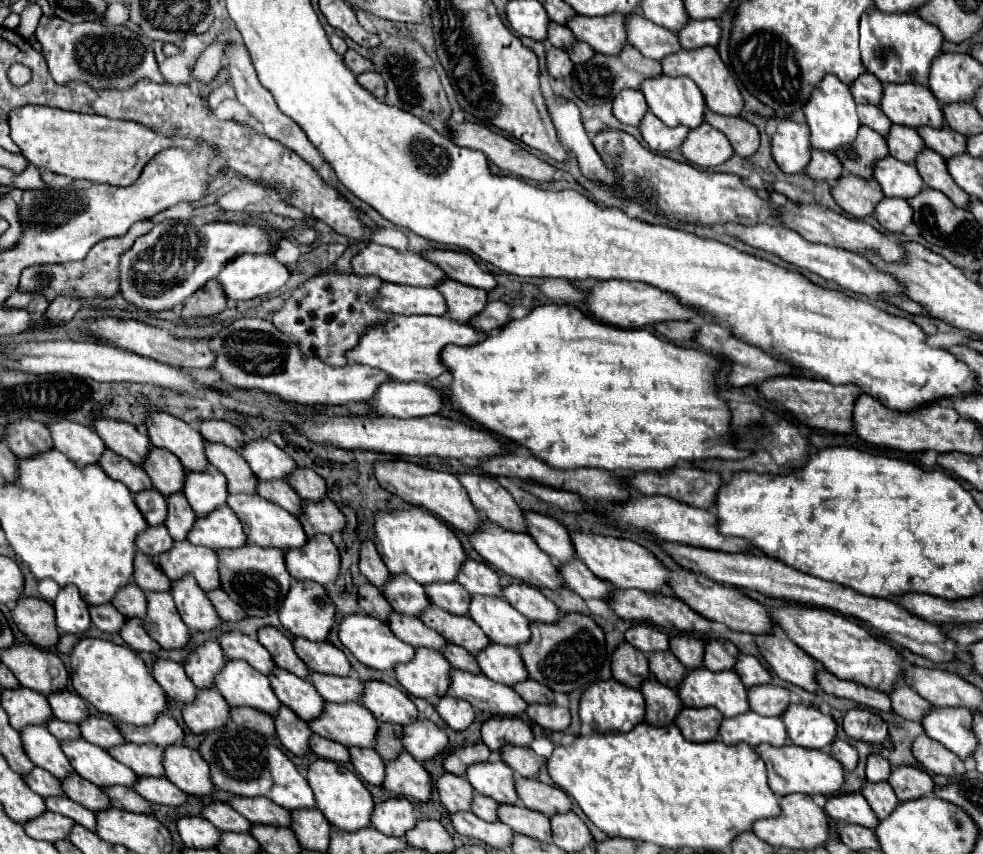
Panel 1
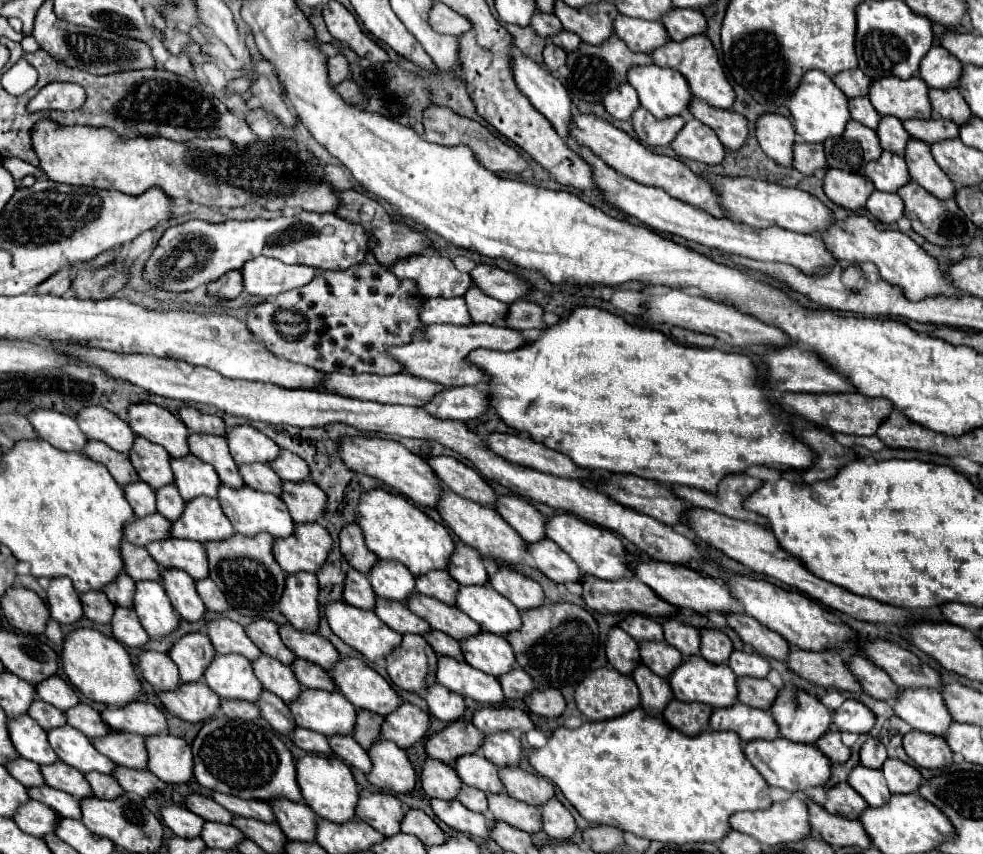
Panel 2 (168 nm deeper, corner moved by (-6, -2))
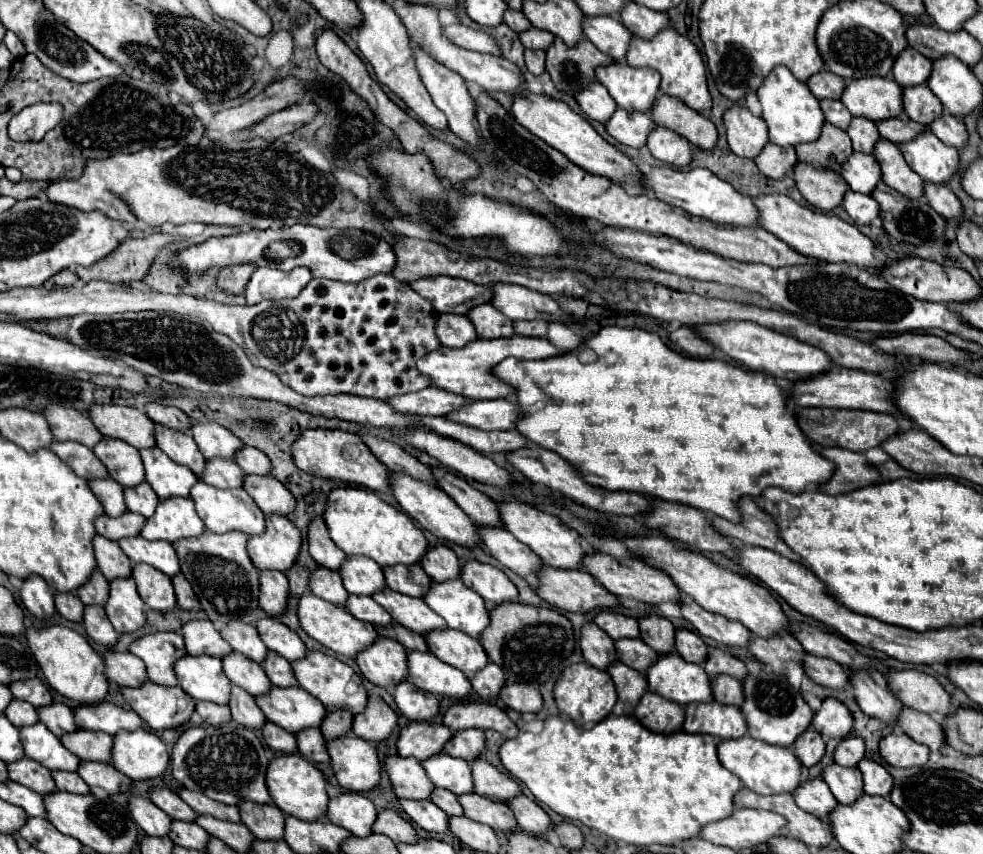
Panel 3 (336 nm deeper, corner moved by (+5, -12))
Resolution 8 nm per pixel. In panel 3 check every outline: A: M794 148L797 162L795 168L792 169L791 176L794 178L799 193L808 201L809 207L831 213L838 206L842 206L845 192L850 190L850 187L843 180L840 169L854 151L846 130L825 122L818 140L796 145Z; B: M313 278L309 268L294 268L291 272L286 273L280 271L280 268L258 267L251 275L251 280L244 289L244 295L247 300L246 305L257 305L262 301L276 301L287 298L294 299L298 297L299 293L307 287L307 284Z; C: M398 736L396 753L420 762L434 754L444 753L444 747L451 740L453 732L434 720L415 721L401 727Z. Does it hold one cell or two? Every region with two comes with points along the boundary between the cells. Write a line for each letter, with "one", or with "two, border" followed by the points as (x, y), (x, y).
A: two, border (797, 160), (803, 160), (816, 168), (829, 168), (832, 171), (839, 172)
B: one
C: one

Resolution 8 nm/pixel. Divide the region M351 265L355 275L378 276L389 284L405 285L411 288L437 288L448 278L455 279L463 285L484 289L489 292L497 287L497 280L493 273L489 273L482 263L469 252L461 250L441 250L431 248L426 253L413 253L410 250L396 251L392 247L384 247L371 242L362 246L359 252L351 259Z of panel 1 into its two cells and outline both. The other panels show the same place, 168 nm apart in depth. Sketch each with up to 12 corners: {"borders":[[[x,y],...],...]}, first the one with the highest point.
{"borders":[[[375,242],[360,247],[355,275],[437,288],[449,278],[422,253]],[[431,248],[425,259],[449,278],[489,292],[493,273],[469,252]]]}

